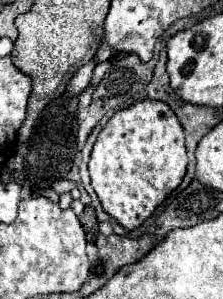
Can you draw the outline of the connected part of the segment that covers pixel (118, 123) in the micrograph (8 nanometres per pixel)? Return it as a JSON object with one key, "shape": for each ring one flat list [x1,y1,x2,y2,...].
{"shape":[[139,101,117,111,101,129,89,159,91,185,103,209,127,231,143,225,145,219,177,189,185,177,187,151,181,123,163,101]]}

